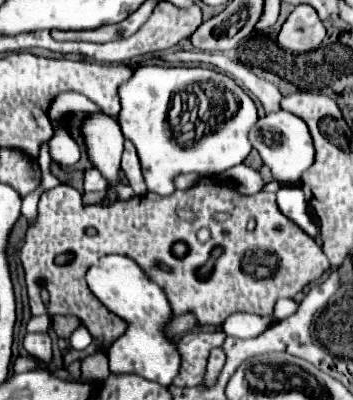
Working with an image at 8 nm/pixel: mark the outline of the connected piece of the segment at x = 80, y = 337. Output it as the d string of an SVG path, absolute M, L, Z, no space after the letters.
M79 324L77 330L75 330L75 332L71 334L71 338L69 338L69 346L71 346L71 348L77 348L77 350L85 350L91 342L93 342L93 338L91 338L89 330L85 328L85 324Z

